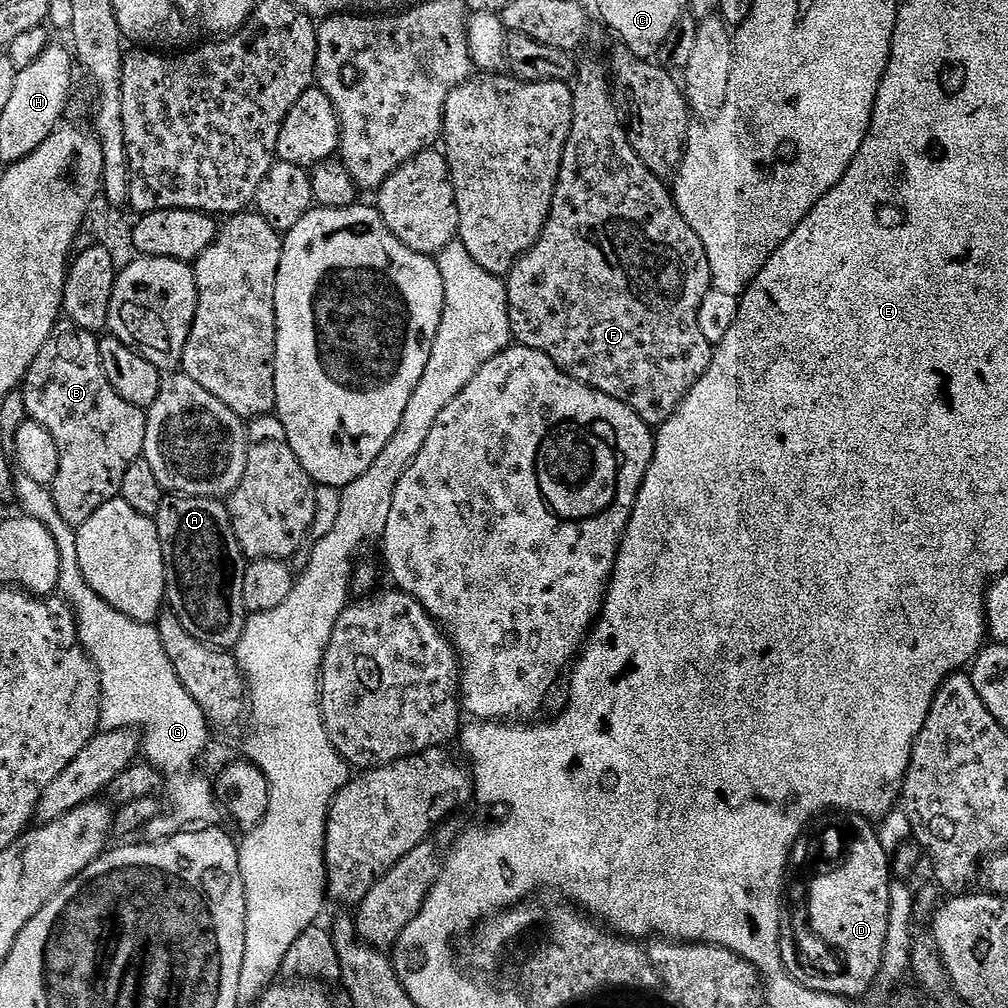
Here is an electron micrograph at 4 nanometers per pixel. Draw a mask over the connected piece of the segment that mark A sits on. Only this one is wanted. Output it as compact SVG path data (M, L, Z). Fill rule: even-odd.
M168 494L160 503L154 519L164 551L164 565L168 579L166 600L171 611L184 624L186 631L201 643L211 644L213 648L235 649L236 643L244 633L246 619L246 609L242 598L246 557L234 534L227 503L210 496Z

